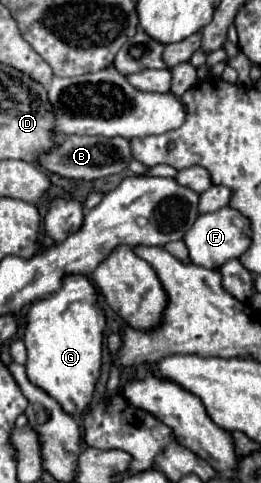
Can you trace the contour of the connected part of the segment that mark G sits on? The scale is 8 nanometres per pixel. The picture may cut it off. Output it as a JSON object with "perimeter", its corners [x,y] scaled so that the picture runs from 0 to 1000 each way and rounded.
{"perimeter":[[[253,567],[222,605],[123,625],[100,650],[92,712],[107,720],[100,774],[123,795],[184,812],[261,857],[322,853],[352,828],[391,758],[406,654],[368,629],[368,596],[322,567]]]}

